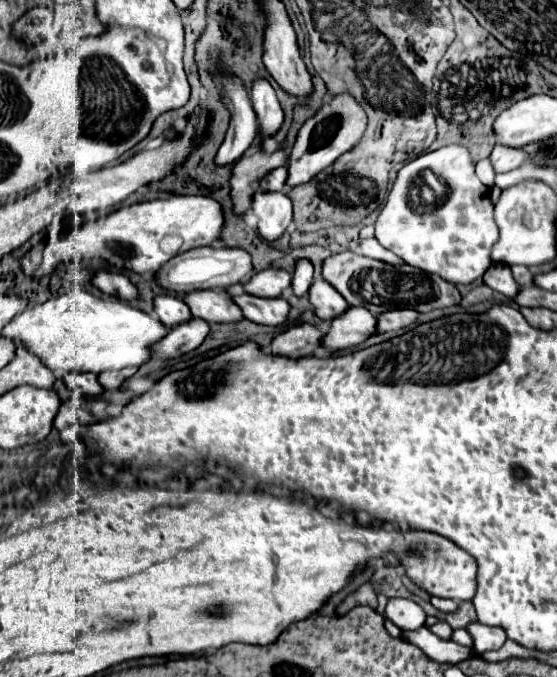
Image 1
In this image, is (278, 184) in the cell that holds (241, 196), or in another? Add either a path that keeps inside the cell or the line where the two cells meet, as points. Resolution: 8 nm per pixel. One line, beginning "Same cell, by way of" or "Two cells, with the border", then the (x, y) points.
Two cells, with the border (260, 189), (260, 182), (272, 170), (275, 170), (276, 168), (279, 168), (283, 165), (287, 165)

